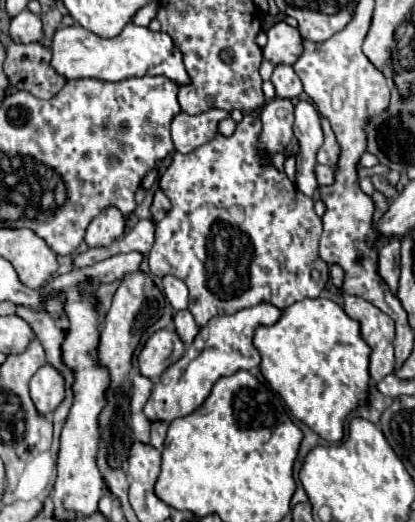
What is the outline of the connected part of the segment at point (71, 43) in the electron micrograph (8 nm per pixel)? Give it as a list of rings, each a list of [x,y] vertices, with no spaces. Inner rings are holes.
[[[79,24],[59,28],[51,40],[51,68],[71,80],[71,78],[95,78],[107,82],[119,82],[139,76],[167,76],[177,84],[187,84],[189,76],[185,72],[181,52],[173,44],[171,36],[165,32],[151,32],[135,24],[127,24],[123,32],[115,38],[99,38],[97,34],[85,30]]]

